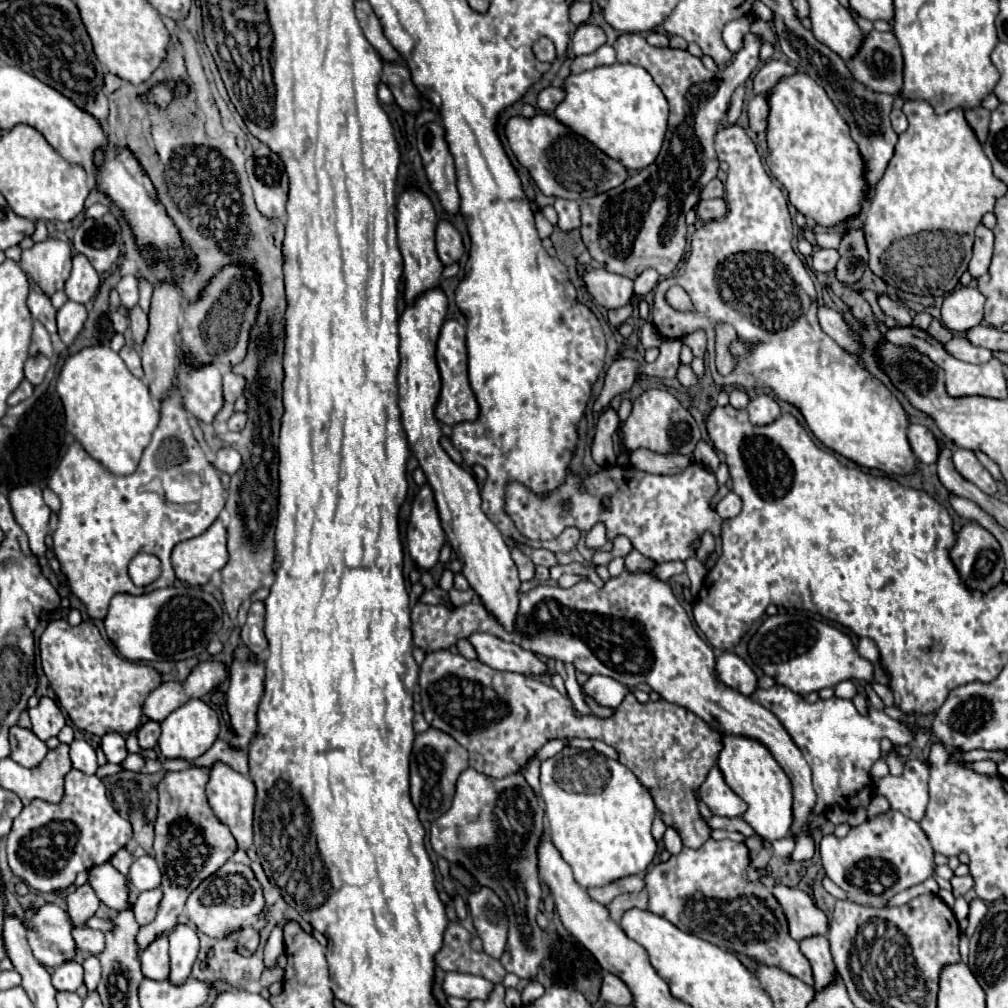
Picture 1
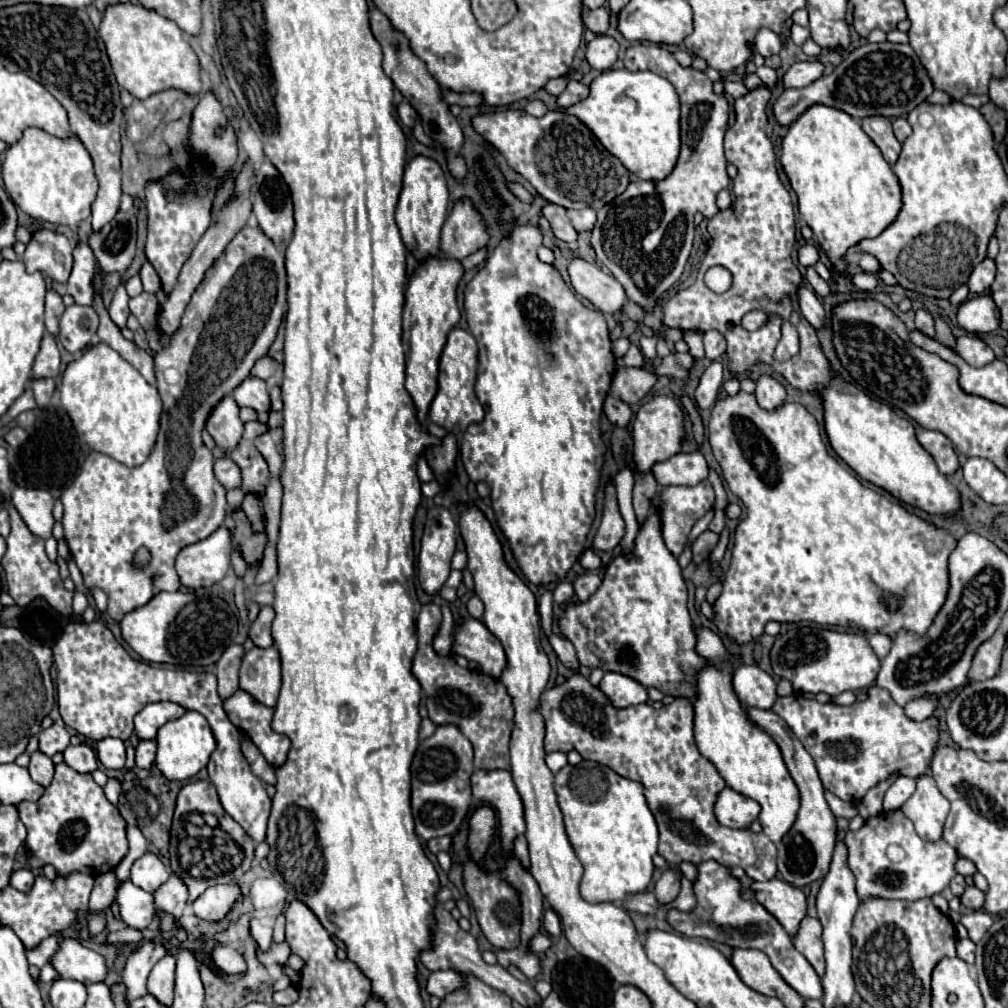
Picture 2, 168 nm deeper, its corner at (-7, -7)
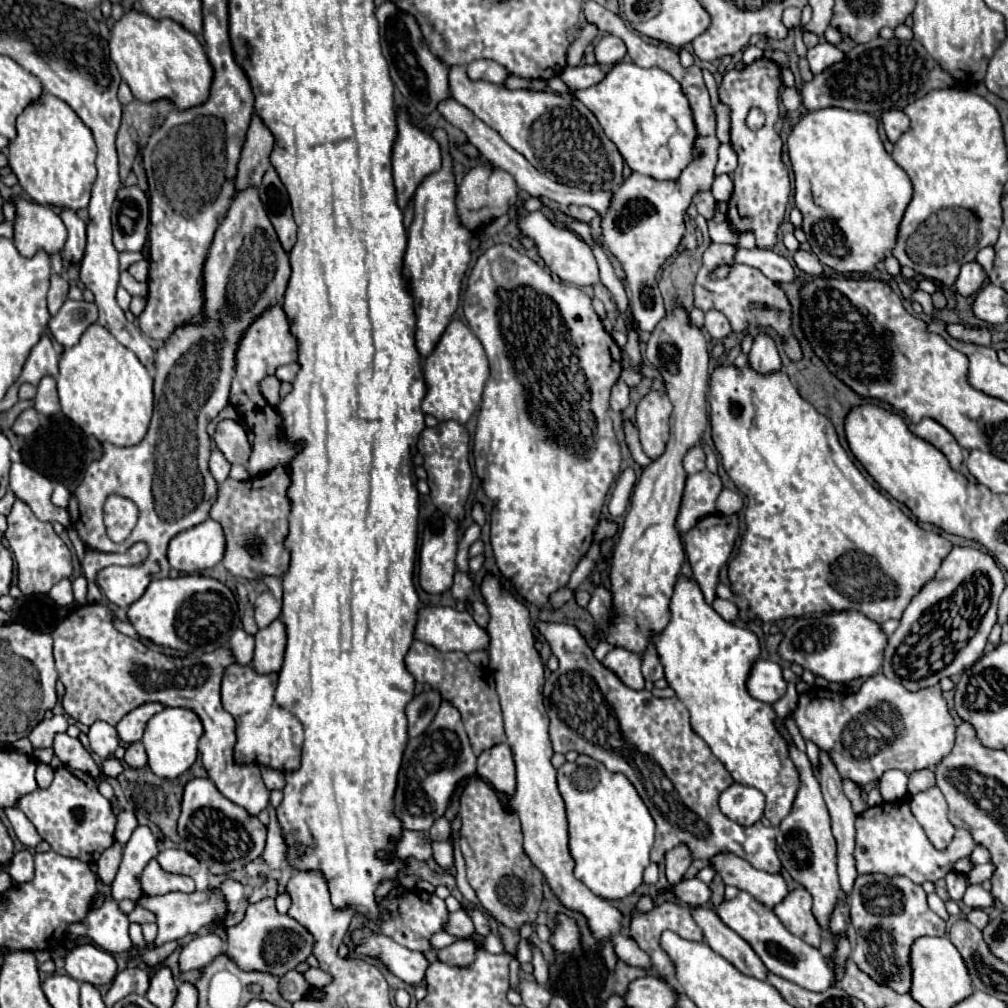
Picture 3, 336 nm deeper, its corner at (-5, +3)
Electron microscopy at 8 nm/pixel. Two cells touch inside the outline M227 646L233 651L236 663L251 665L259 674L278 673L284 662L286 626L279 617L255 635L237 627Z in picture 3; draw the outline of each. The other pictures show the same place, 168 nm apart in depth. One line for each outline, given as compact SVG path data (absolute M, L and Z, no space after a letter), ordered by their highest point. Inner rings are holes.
M281 619L273 620L266 628L254 635L255 650L250 662L259 674L278 673L284 662L286 649L286 626Z
M242 626L237 627L227 646L233 651L236 663L250 665L255 650L254 635L245 632Z

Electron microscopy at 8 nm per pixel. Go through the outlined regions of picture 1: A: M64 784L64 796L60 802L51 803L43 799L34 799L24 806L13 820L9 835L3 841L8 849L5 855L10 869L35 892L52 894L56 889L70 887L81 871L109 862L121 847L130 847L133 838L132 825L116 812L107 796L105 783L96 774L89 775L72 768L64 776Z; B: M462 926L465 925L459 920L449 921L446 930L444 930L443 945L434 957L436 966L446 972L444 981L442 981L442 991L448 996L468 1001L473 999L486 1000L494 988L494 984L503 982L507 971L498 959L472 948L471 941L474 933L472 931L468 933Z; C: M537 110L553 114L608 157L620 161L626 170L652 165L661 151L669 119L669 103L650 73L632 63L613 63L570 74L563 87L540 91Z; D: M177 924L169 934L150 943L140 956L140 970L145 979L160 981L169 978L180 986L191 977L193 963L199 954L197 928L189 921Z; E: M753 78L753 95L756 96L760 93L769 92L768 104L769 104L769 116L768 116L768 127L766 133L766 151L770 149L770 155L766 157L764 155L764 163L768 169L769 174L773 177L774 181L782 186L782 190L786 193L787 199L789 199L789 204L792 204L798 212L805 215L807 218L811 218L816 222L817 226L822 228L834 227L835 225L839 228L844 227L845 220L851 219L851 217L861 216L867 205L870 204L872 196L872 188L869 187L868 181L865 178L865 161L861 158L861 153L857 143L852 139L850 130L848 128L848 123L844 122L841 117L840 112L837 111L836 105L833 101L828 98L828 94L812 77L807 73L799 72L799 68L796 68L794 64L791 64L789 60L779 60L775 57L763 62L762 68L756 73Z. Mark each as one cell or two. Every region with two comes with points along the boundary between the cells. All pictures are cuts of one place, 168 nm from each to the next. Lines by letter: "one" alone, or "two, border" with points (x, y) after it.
A: one
B: two, border (446, 972), (453, 970), (468, 972), (481, 976), (493, 984)
C: two, border (563, 87), (564, 97), (555, 107), (553, 113)
D: two, border (166, 935), (168, 956), (169, 977)
E: two, border (799, 72), (783, 77), (768, 91)

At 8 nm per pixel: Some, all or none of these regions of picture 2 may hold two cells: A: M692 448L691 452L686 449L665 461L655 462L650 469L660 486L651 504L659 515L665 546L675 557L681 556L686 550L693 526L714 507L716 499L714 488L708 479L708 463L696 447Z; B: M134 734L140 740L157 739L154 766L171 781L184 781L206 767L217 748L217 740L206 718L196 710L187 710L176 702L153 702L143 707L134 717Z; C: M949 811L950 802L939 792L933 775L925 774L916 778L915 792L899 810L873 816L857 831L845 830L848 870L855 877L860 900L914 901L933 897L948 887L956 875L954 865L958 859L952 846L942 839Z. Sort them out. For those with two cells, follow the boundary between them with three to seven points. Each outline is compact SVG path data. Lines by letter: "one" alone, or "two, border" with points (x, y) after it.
A: two, border (707, 479), (705, 478), (694, 485), (674, 484), (660, 487)
B: two, border (187, 711), (179, 717), (167, 721), (156, 732), (156, 738)
C: two, border (900, 808), (900, 811), (921, 837), (927, 840), (941, 839)

